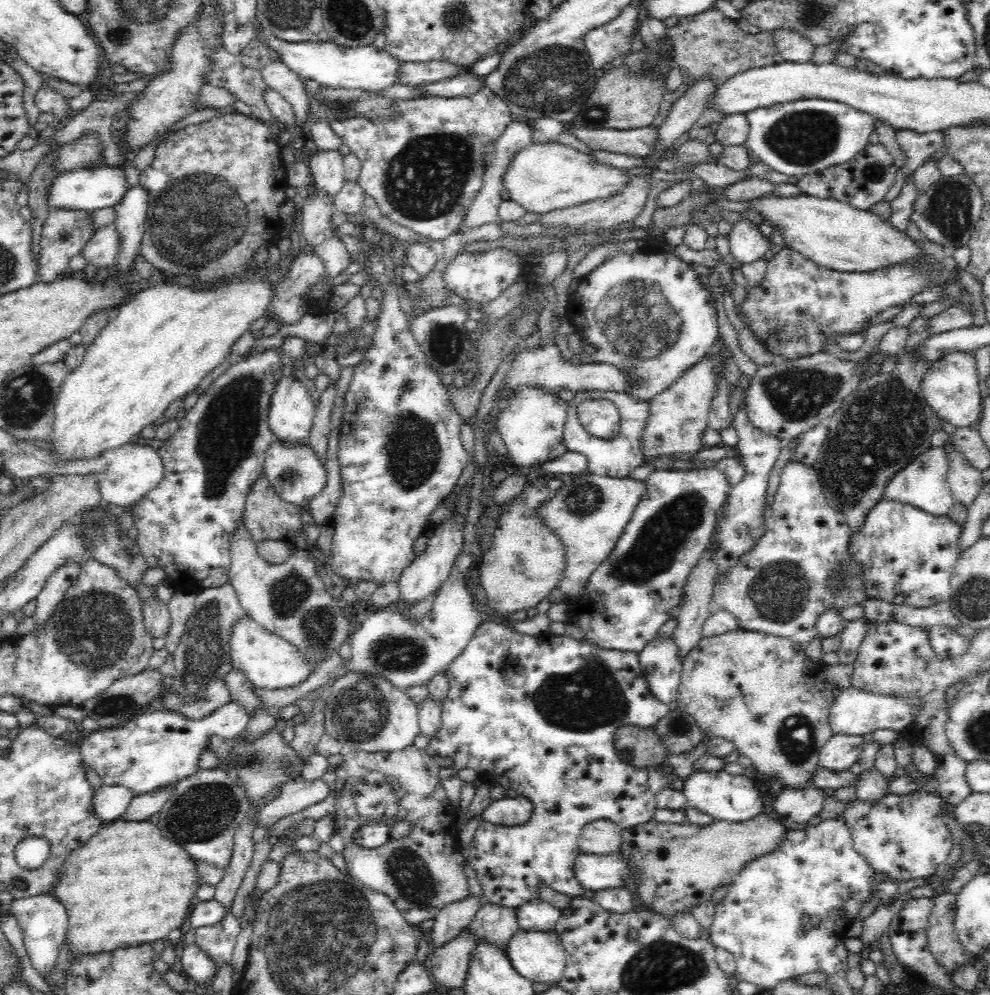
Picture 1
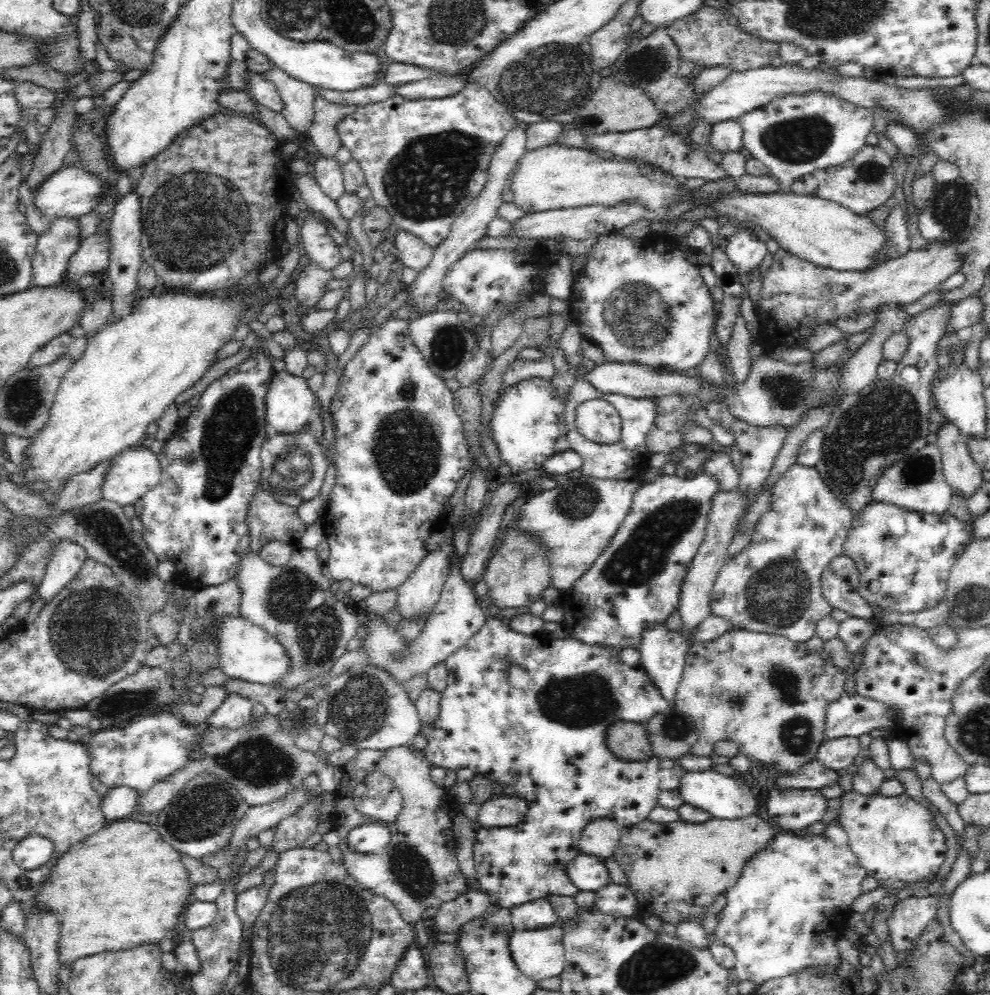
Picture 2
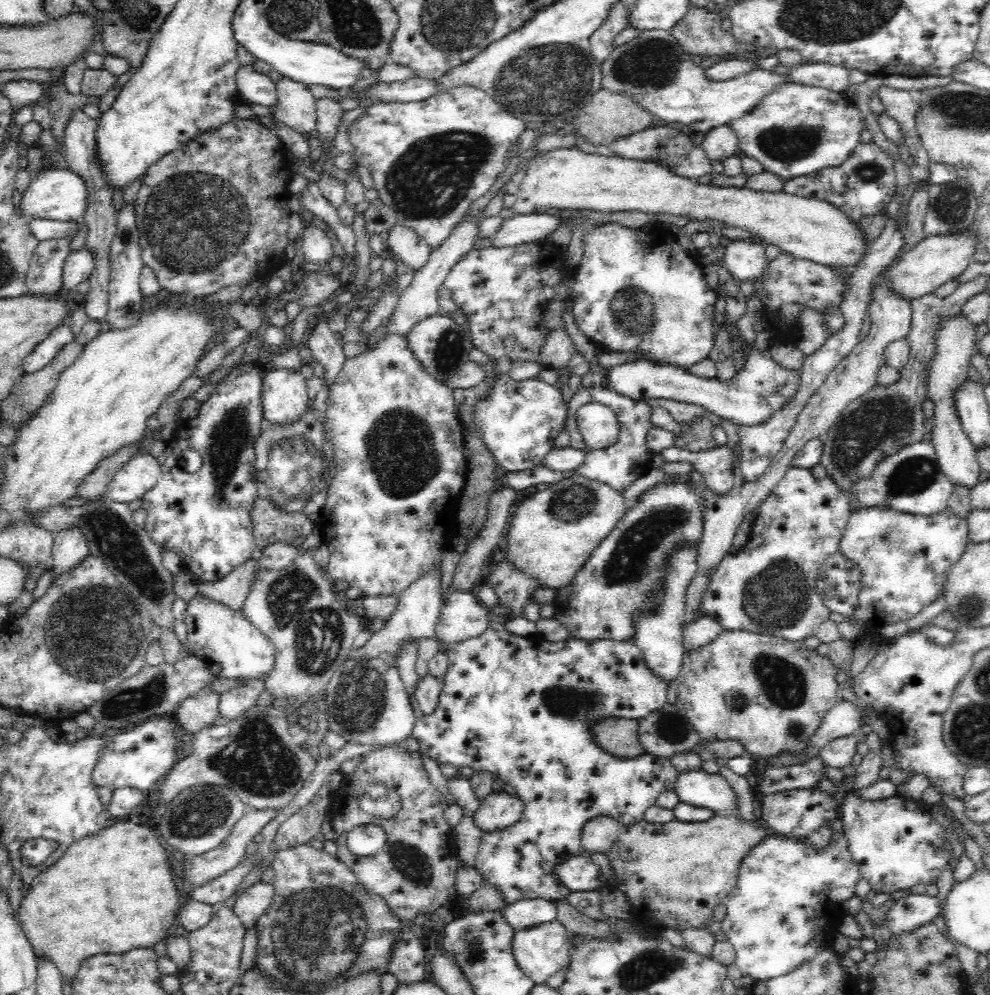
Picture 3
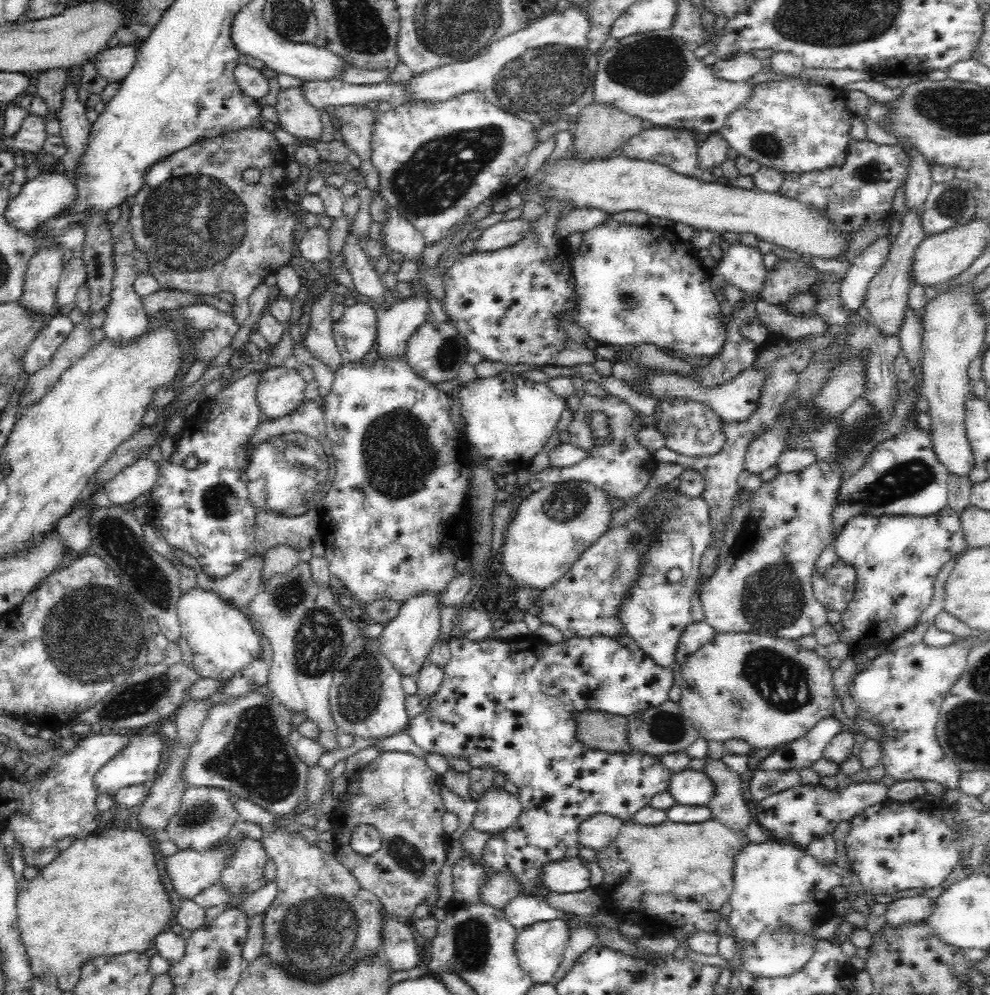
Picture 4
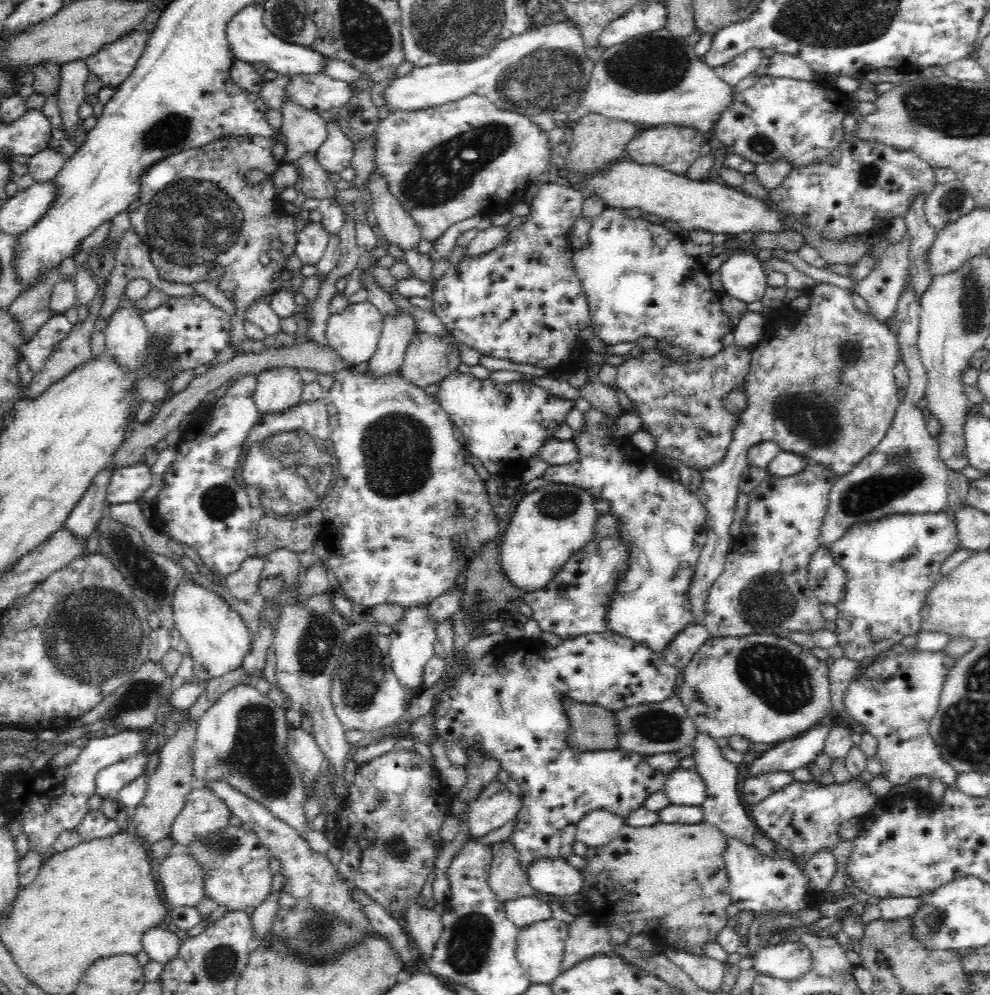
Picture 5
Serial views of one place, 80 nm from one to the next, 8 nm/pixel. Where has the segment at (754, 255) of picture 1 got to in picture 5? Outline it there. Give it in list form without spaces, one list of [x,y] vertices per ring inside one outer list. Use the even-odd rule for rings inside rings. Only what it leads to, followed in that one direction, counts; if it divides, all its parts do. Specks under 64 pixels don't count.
[[[752,252],[734,253],[719,269],[723,294],[737,298],[745,304],[758,302],[767,288],[767,272],[764,263]]]

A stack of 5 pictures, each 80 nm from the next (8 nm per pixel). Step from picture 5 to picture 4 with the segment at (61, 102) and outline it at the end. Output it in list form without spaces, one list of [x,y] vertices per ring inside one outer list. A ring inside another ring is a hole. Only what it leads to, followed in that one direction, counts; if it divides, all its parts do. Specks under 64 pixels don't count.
[[[87,63],[74,64],[66,69],[62,106],[57,113],[62,141],[68,149],[66,155],[59,159],[65,173],[72,173],[77,168],[85,152],[93,125],[86,117],[87,109],[84,109],[83,102],[78,100],[78,91],[83,84],[82,78],[86,76],[87,69]]]

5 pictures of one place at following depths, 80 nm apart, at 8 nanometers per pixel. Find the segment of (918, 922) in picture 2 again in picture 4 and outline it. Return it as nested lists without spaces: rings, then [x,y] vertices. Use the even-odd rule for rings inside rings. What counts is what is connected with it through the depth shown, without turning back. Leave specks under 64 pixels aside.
[[[926,896],[900,898],[886,904],[883,921],[891,927],[902,927],[906,923],[918,923],[928,918],[935,908],[935,900]]]

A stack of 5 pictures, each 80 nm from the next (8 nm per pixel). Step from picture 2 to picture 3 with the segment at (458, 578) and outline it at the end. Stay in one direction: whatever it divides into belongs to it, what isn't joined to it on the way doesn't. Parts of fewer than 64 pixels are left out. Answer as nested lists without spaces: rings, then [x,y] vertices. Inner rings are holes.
[[[454,592],[444,596],[444,606],[434,638],[442,640],[444,648],[450,648],[456,643],[462,643],[462,640],[481,636],[488,625],[486,607],[480,606],[480,599],[475,592]]]

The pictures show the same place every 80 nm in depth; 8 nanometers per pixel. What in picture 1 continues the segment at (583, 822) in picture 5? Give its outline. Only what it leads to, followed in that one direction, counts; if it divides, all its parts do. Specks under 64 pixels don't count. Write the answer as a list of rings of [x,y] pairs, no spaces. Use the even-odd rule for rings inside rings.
[[[600,819],[589,822],[580,833],[578,846],[582,853],[609,855],[620,849],[622,831],[620,826],[610,820]]]

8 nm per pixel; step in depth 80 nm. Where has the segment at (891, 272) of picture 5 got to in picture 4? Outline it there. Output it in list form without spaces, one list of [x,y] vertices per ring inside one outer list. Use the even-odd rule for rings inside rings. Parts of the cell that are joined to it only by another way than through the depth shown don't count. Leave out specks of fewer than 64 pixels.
[[[907,212],[901,225],[901,229],[896,235],[896,239],[886,254],[886,262],[882,268],[870,280],[864,293],[863,304],[868,308],[872,322],[879,328],[881,334],[898,334],[900,324],[904,322],[904,306],[909,302],[909,286],[911,280],[911,258],[917,249],[917,246],[924,240],[922,233],[921,220]]]

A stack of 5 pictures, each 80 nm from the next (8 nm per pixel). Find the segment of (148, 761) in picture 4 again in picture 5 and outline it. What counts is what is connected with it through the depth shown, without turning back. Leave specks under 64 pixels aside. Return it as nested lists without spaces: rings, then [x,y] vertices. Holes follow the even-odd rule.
[[[140,752],[138,756],[131,756],[98,771],[95,776],[95,794],[102,798],[118,798],[122,787],[138,779],[138,776],[146,770],[146,762],[148,762],[148,754]]]

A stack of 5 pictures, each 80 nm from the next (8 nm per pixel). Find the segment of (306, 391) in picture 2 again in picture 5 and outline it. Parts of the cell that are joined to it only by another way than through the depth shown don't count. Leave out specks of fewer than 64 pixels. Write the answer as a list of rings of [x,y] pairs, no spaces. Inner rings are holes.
[[[283,366],[261,372],[253,394],[256,408],[262,415],[282,413],[300,401],[303,386],[298,368]]]

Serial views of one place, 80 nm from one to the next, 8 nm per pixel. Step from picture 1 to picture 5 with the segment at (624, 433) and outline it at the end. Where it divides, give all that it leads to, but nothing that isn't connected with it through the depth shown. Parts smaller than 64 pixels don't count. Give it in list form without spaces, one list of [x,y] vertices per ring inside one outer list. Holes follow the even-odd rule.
[[[592,408],[586,418],[586,434],[580,438],[572,438],[578,447],[578,458],[566,465],[549,465],[543,477],[550,483],[576,485],[598,499],[608,500],[608,514],[617,521],[618,539],[628,545],[628,562],[626,570],[618,576],[616,590],[610,592],[607,614],[607,631],[617,636],[624,636],[637,644],[658,654],[669,646],[670,642],[682,630],[693,622],[690,611],[688,592],[690,590],[695,568],[702,548],[707,540],[707,518],[702,501],[695,492],[690,492],[680,481],[673,481],[661,474],[656,468],[648,468],[648,460],[636,450],[632,444],[616,444],[616,436],[606,431],[607,425],[612,425],[613,418],[605,418],[602,412]]]

